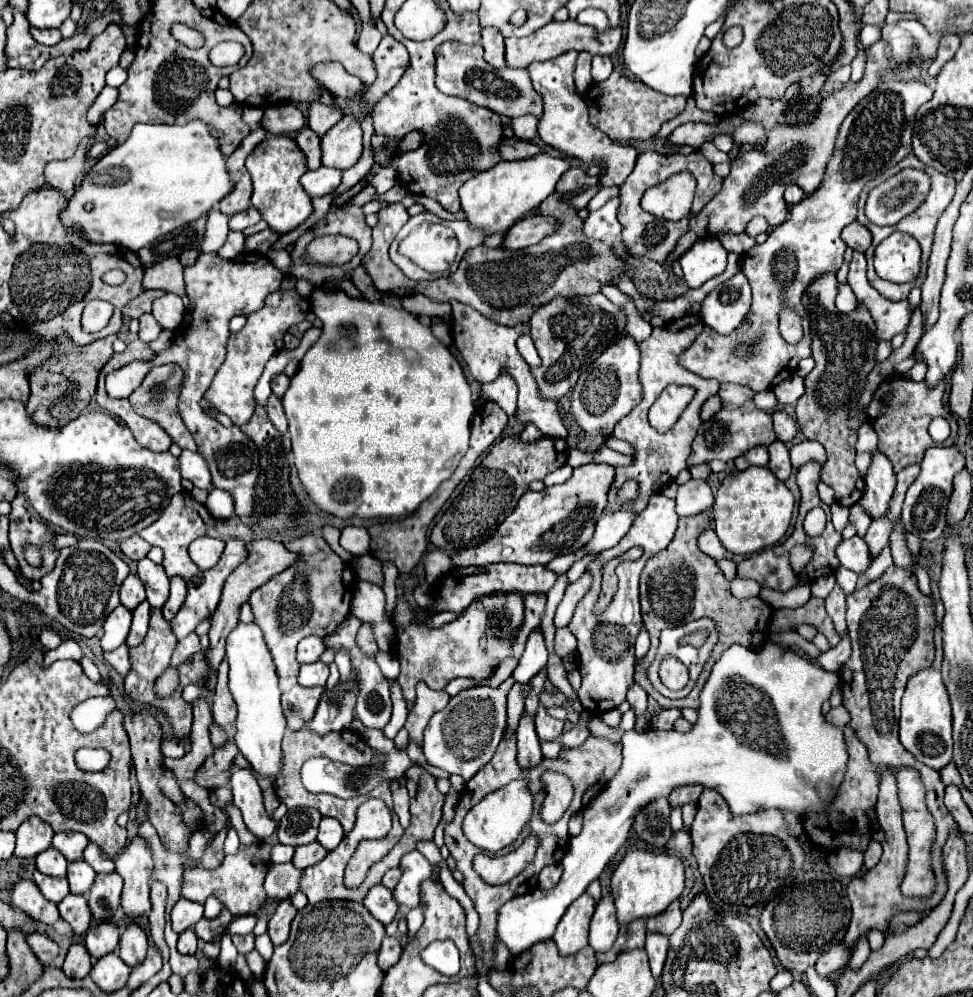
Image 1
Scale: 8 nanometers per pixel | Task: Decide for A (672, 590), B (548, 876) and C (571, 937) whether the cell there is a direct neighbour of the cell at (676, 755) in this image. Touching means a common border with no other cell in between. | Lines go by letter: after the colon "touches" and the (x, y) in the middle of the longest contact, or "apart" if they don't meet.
A: touches (718, 659)
B: touches (557, 882)
C: touches (565, 912)

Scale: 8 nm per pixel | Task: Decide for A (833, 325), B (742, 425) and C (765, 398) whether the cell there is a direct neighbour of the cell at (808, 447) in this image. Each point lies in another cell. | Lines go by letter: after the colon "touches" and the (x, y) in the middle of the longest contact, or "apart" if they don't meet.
A: touches (821, 445)
B: apart
C: apart

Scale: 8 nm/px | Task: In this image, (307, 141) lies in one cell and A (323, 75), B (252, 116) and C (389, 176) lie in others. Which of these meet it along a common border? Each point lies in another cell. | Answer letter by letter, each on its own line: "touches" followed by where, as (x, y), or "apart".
A: apart
B: apart
C: apart

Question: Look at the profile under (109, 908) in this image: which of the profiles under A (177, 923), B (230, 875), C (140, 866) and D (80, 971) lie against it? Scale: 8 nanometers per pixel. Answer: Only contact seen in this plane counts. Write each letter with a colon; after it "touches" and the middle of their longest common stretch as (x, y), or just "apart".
A: apart
B: apart
C: touches (121, 888)
D: apart

